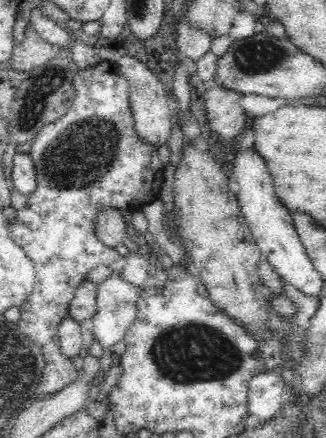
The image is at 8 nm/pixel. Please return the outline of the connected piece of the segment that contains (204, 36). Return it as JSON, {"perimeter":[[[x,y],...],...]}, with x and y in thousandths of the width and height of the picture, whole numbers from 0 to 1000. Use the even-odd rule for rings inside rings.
{"perimeter":[[[546,41],[543,55],[540,105],[552,123],[601,142],[644,116],[650,80],[589,64],[571,41]]]}

